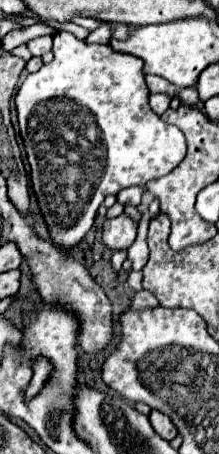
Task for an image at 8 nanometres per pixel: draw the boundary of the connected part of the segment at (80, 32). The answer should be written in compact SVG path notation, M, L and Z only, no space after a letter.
M42 20L45 25L51 26L56 30L65 30L71 32L79 39L87 38L90 31L84 27L76 25L72 22L68 22L67 24L59 24L59 22L53 22L53 20Z

